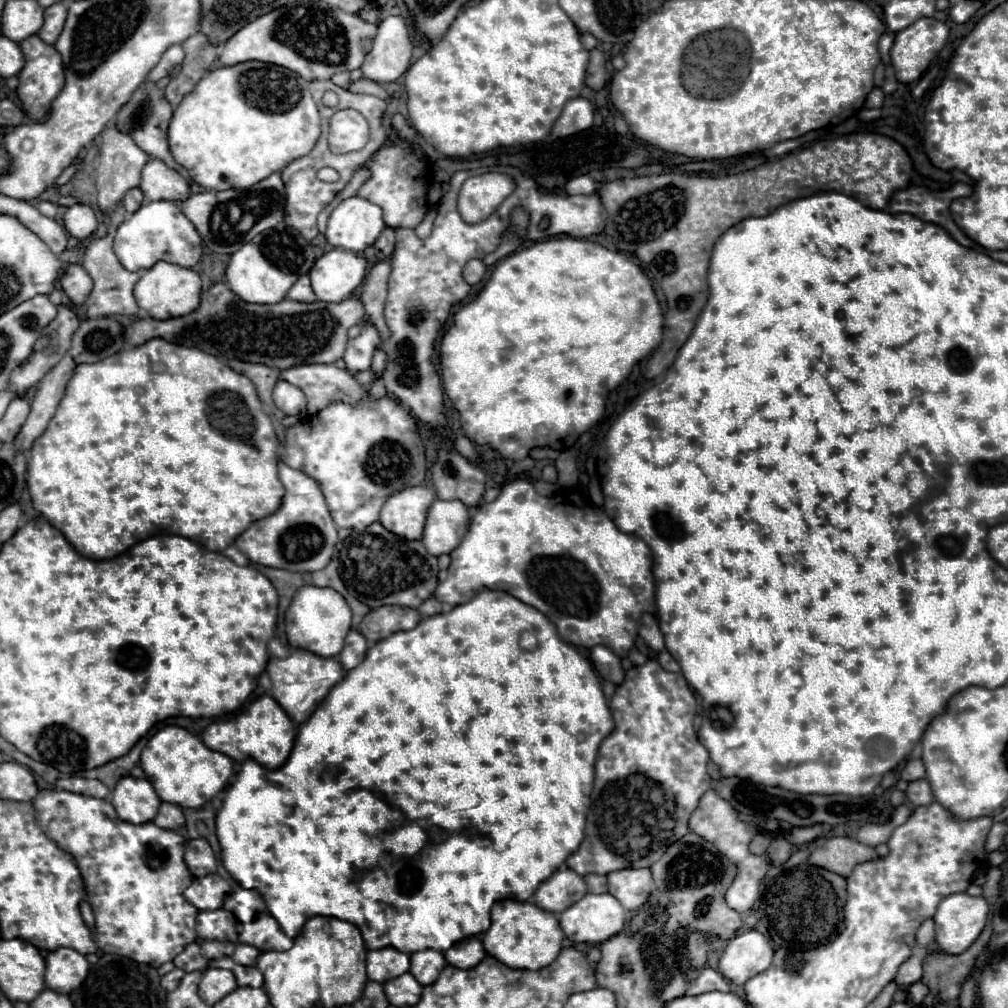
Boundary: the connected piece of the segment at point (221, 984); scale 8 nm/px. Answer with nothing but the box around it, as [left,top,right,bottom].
[200,969,236,1005]

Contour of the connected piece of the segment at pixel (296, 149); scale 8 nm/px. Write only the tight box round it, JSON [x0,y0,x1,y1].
[168,61,320,191]

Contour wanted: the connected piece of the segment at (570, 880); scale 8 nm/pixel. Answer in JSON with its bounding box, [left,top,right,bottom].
[534,869,584,913]

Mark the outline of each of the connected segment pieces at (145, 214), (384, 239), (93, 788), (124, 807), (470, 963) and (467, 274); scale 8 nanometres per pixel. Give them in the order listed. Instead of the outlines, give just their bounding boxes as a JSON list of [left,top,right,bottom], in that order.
[[114,201,202,271],[374,227,396,259],[56,777,110,799],[110,777,160,825],[444,937,486,969],[462,259,486,285]]

